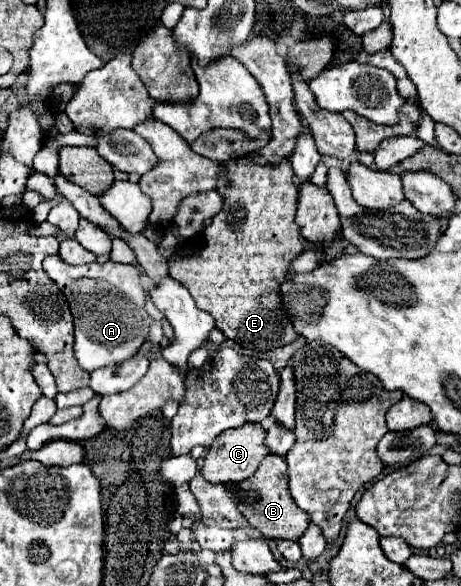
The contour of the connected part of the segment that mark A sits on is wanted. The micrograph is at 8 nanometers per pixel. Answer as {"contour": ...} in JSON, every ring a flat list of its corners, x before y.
{"contour":[[57,255,43,261,45,271,69,299,69,307,75,317,75,357,85,371,121,363,133,357,147,341,151,317,145,311,145,291,139,281,139,269,135,265,123,265,107,261,105,265,67,265]]}

